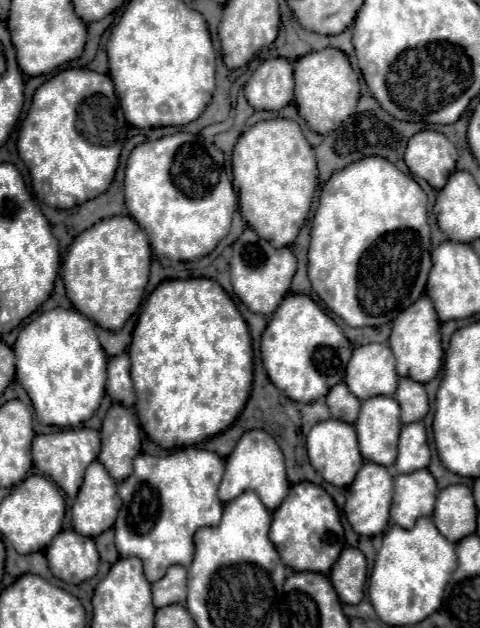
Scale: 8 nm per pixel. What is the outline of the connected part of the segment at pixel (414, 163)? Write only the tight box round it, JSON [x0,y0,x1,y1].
[404,131,458,189]

